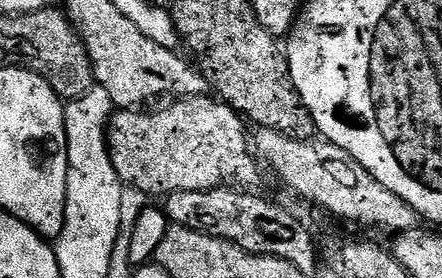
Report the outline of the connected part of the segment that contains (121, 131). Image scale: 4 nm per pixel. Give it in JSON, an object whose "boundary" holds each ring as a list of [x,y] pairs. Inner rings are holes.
{"boundary":[[[214,95],[183,97],[171,100],[155,113],[138,109],[123,109],[110,118],[106,144],[110,147],[110,162],[123,186],[138,188],[151,198],[165,198],[171,193],[208,191],[229,185],[247,191],[255,188],[260,161],[252,152],[252,141],[246,137],[247,122],[241,113]]]}

